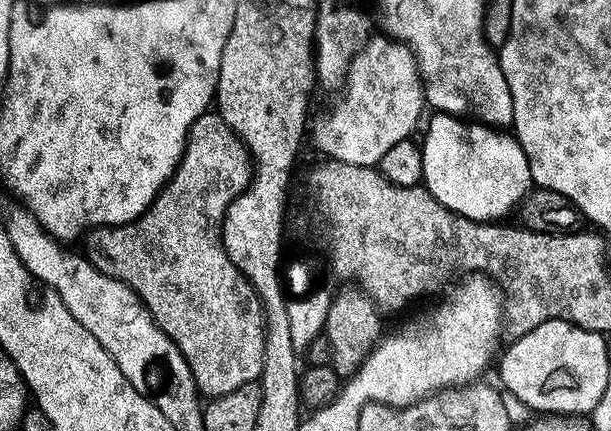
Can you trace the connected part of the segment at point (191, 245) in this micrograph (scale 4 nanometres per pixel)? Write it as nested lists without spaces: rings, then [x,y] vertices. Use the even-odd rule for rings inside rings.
[[[178,165],[170,180],[154,196],[153,203],[135,221],[129,221],[126,225],[104,225],[89,230],[84,237],[84,242],[86,241],[84,256],[87,260],[100,272],[124,282],[138,293],[138,297],[154,317],[155,324],[171,337],[176,347],[183,353],[183,357],[187,360],[188,367],[191,368],[192,375],[195,377],[195,387],[197,387],[199,394],[206,399],[223,397],[228,395],[228,391],[236,391],[236,387],[255,384],[264,367],[265,329],[258,329],[258,333],[254,333],[254,329],[246,329],[246,333],[234,333],[234,329],[230,329],[230,325],[234,325],[234,321],[230,321],[230,317],[234,317],[234,313],[238,313],[238,317],[242,317],[242,309],[246,309],[246,317],[242,317],[242,321],[246,321],[246,325],[254,325],[254,317],[263,317],[263,313],[250,313],[250,309],[262,309],[262,305],[254,305],[258,295],[250,286],[250,280],[234,266],[232,259],[228,259],[222,246],[222,216],[232,203],[232,199],[239,197],[250,186],[251,169],[252,165]],[[182,169],[194,169],[194,177],[182,177]],[[190,185],[206,185],[206,189],[190,189]],[[214,189],[218,189],[218,193],[222,193],[222,197],[226,197],[226,201],[214,201]]]

